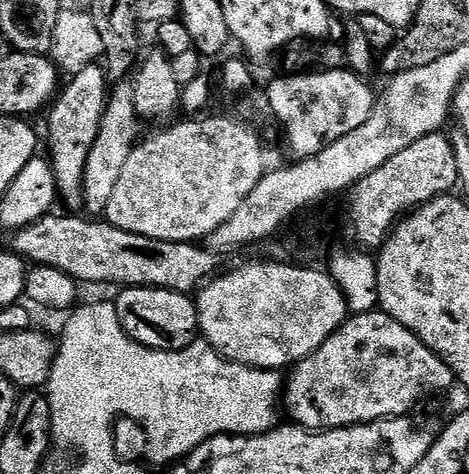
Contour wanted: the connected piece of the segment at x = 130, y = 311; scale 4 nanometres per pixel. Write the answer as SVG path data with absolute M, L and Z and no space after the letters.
M127 287L117 293L120 321L126 332L140 345L157 351L182 351L199 338L198 304L190 295L159 287Z

